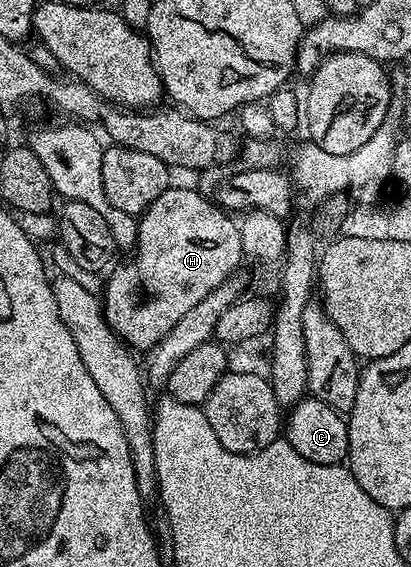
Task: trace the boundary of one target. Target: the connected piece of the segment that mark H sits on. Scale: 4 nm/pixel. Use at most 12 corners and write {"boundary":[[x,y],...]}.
{"boundary":[[196,188],[139,215],[133,258],[107,275],[104,318],[151,351],[244,249]]}

